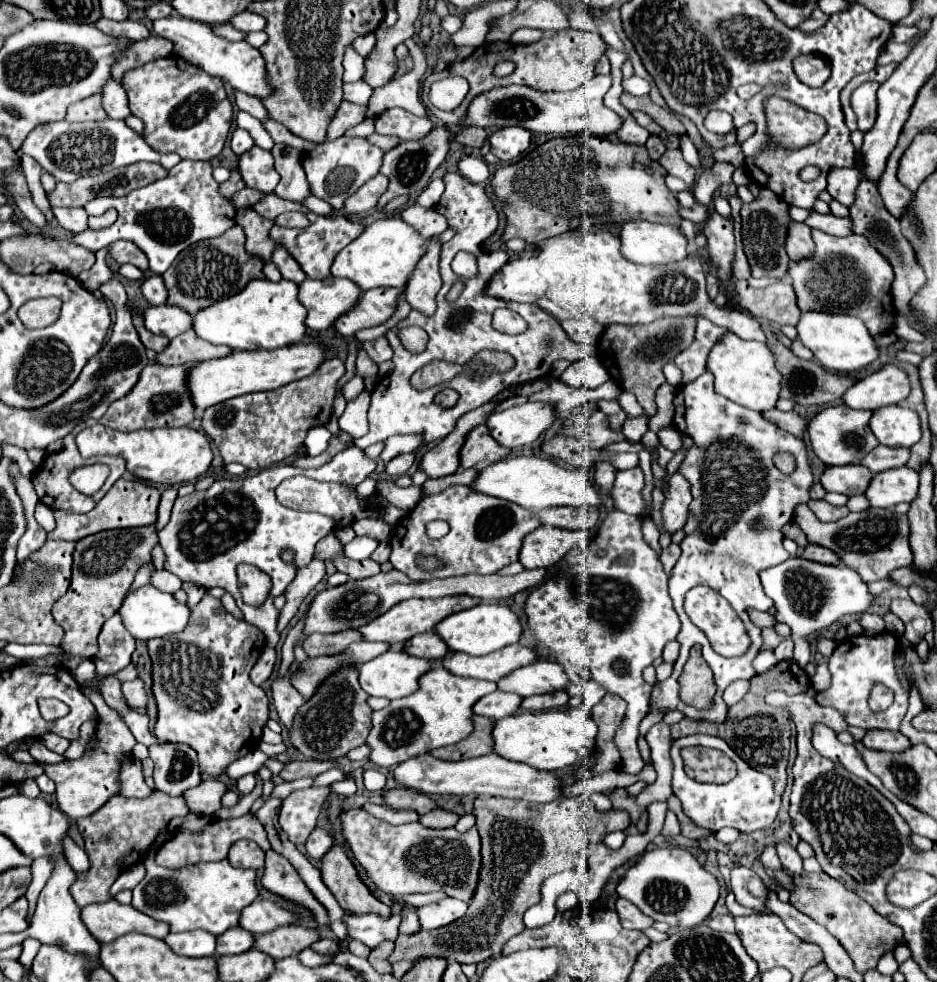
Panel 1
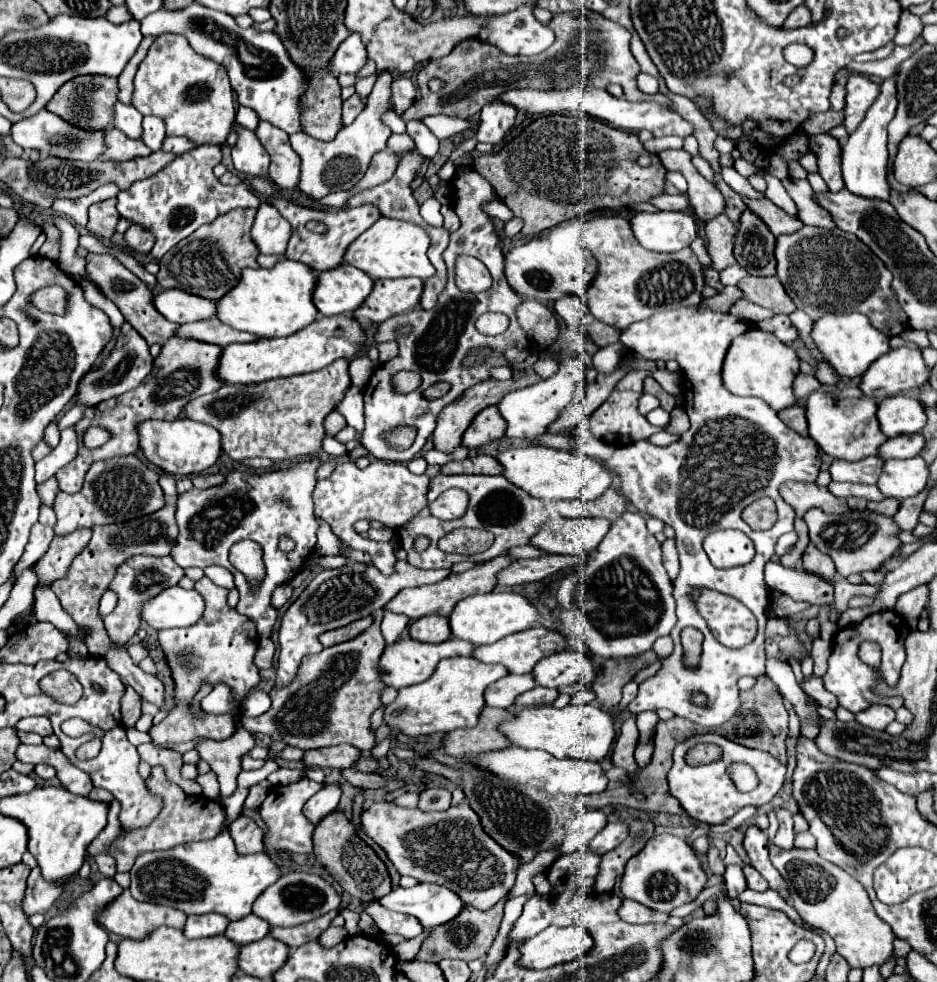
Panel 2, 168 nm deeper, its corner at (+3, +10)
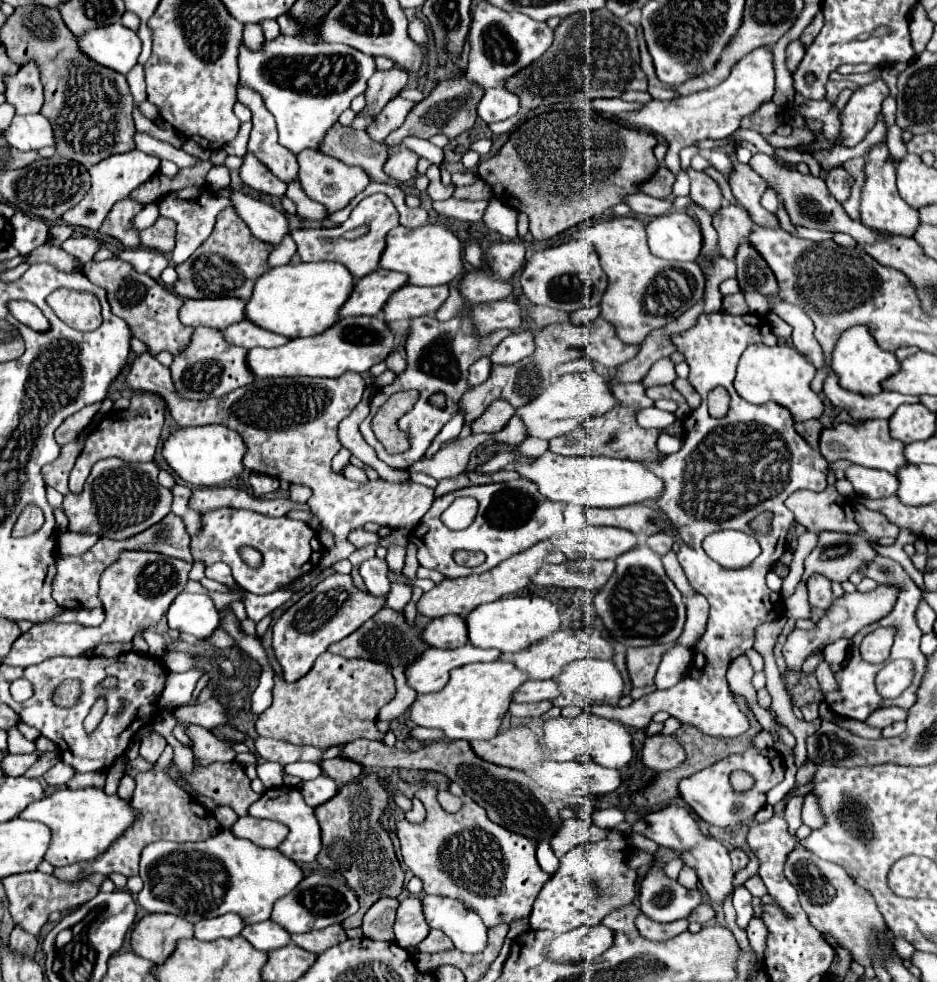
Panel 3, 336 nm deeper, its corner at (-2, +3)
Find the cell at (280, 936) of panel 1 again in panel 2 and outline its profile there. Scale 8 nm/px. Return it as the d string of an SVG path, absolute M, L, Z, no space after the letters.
M329 911L309 923L303 923L303 925L297 925L297 927L271 927L269 929L269 935L277 941L283 941L289 949L297 949L299 945L303 943L309 943L309 941L315 941L321 931L325 931L331 923L331 919L337 915L337 911Z

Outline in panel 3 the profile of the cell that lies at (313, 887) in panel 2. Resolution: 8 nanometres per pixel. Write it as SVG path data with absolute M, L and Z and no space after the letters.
M312 874L290 892L290 896L284 896L274 904L274 916L272 920L282 924L288 932L310 932L310 930L320 930L332 924L340 924L348 916L352 916L358 910L358 898L354 890L348 888L348 884L342 878L336 876L322 876L322 874Z

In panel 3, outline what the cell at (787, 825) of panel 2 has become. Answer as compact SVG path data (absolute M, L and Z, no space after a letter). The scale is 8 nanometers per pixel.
M796 796L784 808L784 818L786 818L788 826L790 826L790 832L796 832L802 826L802 818L800 818L802 802L804 802L804 796Z

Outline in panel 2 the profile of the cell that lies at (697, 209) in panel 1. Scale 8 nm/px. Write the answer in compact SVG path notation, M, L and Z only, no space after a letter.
M659 195L651 203L665 211L687 211L689 209L689 199L685 195Z

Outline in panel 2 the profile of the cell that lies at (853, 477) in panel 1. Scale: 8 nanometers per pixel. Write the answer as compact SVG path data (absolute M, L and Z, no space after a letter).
M865 457L861 461L839 461L835 459L829 467L831 481L851 481L851 483L877 483L883 461L879 457Z

